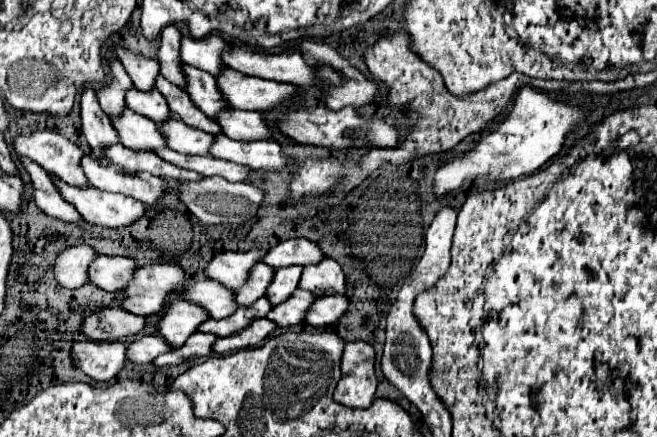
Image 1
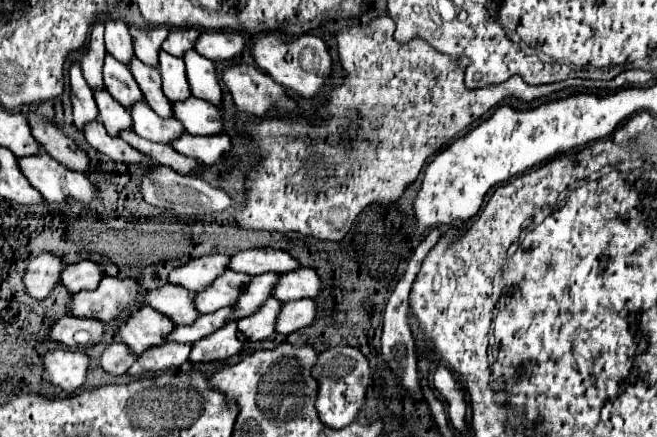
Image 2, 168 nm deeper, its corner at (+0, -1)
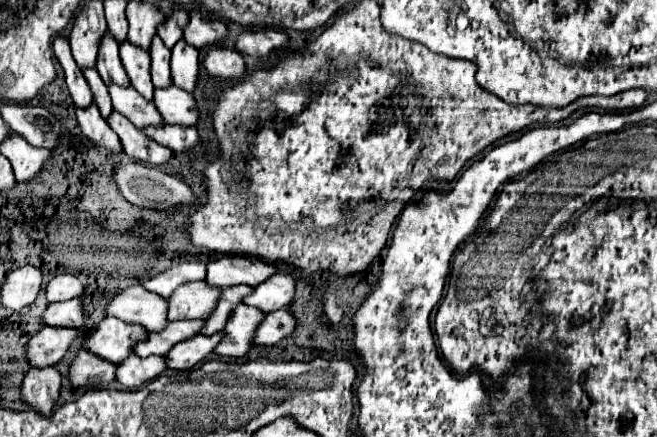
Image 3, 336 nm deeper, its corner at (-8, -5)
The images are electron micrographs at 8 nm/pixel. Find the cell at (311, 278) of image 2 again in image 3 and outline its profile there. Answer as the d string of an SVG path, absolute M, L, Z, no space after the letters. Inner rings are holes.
M275 273L267 281L259 283L251 295L245 295L243 303L257 307L263 313L283 309L295 295L295 281L285 273Z

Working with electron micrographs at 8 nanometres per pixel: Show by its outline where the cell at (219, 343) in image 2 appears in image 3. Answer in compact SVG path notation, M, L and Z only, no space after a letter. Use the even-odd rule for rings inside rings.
M217 333L217 335L195 335L193 339L185 339L185 341L177 343L177 347L173 347L165 355L167 369L173 369L173 371L193 369L195 365L199 365L205 357L209 357L213 353L213 349L221 341L221 337L223 337L221 333Z

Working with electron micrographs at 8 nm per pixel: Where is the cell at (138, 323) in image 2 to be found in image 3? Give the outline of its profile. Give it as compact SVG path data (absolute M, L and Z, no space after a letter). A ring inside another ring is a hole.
M105 317L95 325L91 333L85 335L81 347L105 361L121 363L125 357L131 355L131 347L145 339L147 331L139 325L123 323L115 317Z

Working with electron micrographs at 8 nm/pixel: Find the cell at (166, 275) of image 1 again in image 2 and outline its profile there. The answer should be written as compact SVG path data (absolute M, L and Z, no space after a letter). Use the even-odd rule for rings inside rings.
M105 275L95 291L79 291L73 295L71 315L115 321L121 319L129 307L137 307L139 295L137 279Z

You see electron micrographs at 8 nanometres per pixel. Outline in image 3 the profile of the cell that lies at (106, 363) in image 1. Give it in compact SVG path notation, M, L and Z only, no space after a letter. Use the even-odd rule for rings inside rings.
M55 367L45 369L29 369L23 383L21 383L21 403L27 403L35 411L43 415L51 415L63 377L57 373Z

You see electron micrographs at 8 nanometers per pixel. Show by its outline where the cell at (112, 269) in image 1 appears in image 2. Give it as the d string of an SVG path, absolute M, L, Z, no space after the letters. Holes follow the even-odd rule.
M83 259L79 263L69 265L63 273L61 273L61 283L71 291L85 291L85 289L93 289L97 287L97 283L103 279L103 267L97 265L95 261Z

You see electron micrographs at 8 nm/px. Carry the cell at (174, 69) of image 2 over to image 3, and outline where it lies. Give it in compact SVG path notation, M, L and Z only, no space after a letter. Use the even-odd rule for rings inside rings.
M155 35L153 43L149 47L151 55L151 79L155 87L169 87L173 85L171 81L171 71L169 71L169 55L171 51L161 43L161 39Z

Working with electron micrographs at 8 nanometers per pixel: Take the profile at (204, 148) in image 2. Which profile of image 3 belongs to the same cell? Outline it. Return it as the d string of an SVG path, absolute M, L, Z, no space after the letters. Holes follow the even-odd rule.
M163 123L163 127L145 127L145 135L157 143L169 147L171 151L187 151L199 143L197 129L185 127L185 125Z

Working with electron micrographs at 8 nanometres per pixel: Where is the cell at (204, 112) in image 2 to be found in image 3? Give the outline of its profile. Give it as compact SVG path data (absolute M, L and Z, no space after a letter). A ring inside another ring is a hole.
M171 85L165 89L153 91L153 105L161 113L161 117L167 123L179 123L179 125L195 125L197 123L197 109L195 99L191 93L181 91L179 87Z

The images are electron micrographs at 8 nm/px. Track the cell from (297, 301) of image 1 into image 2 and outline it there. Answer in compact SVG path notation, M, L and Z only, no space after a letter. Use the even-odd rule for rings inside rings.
M273 297L267 299L265 305L255 315L249 315L249 317L237 321L239 333L245 335L245 339L249 339L249 341L271 337L275 333L273 323L277 323L277 311L279 309L281 309L279 299L273 299Z

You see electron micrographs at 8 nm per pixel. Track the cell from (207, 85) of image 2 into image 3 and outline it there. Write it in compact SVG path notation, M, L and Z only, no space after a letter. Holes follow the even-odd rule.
M185 39L177 41L177 45L171 49L173 83L189 93L197 83L197 67L199 67L197 59L199 59L199 51L195 47L189 47Z

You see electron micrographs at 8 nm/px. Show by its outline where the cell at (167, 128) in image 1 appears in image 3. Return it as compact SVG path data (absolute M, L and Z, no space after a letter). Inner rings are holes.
M109 85L109 95L113 109L123 113L137 129L143 129L147 125L163 125L163 117L155 109L153 103L141 99L133 87L117 87Z

